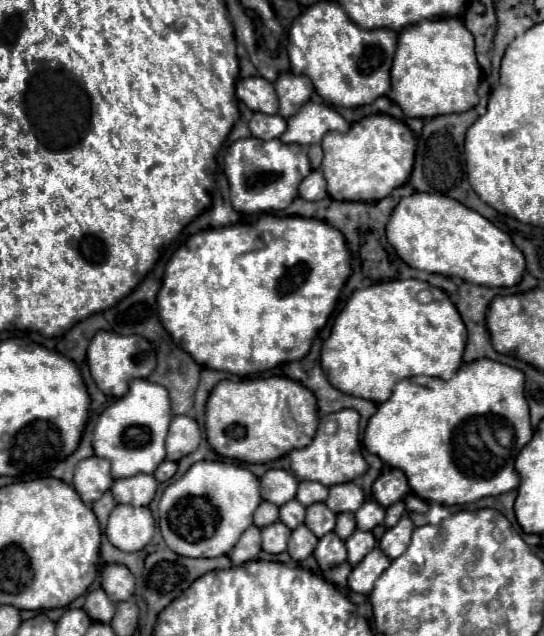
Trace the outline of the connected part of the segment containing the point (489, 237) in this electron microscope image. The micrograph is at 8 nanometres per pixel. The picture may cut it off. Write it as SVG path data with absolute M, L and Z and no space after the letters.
M413 192L401 198L391 212L387 240L409 266L443 276L457 276L479 286L509 288L519 284L525 272L525 258L509 234L479 212L443 194Z

